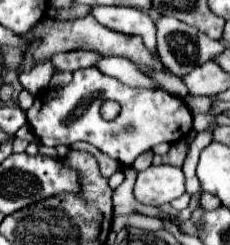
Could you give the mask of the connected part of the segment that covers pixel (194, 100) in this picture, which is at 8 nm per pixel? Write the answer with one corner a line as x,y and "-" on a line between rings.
187,95
185,99
185,105
189,107
189,111
195,115
195,113
203,113
203,111
209,111
213,99
211,97
195,97
195,95

